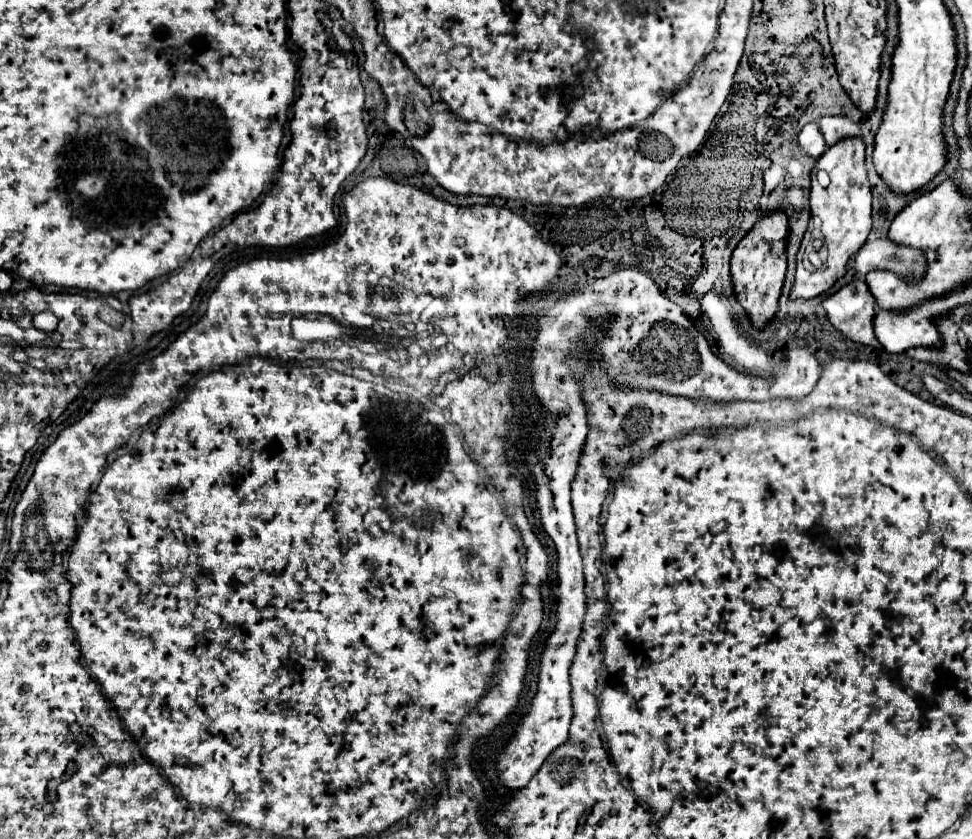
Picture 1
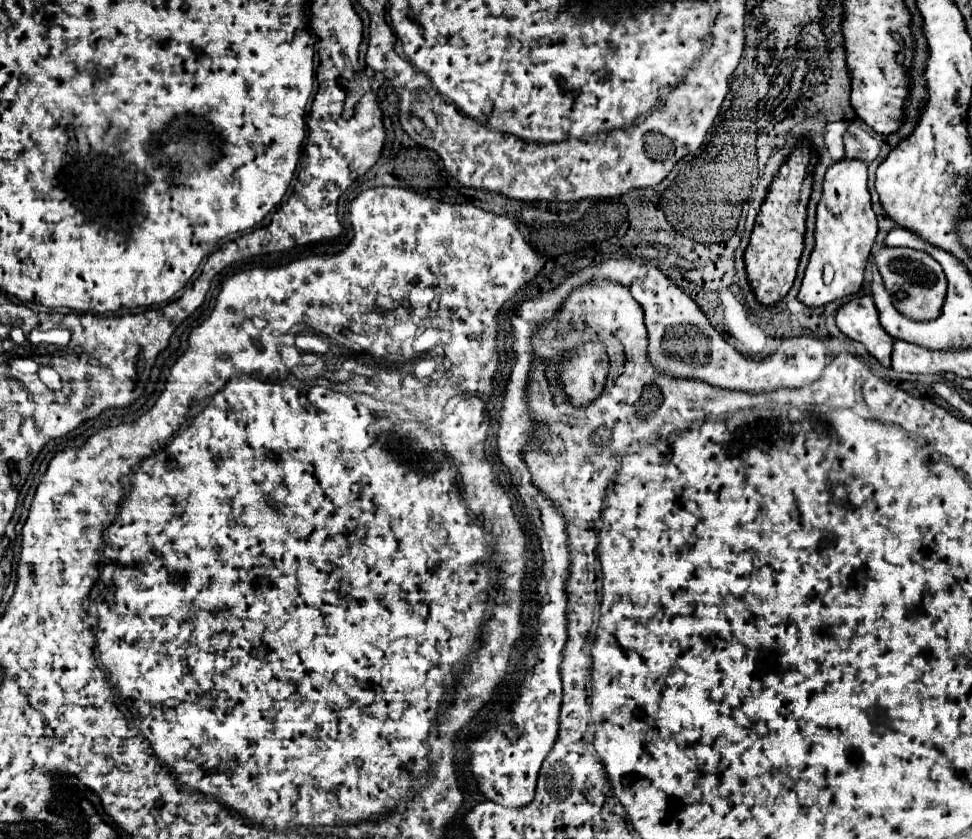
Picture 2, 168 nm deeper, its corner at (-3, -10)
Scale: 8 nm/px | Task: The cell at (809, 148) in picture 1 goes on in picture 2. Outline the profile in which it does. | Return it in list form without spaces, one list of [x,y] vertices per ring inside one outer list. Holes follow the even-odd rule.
[[[838,121],[838,123],[828,123],[826,127],[826,135],[824,135],[824,141],[826,141],[826,147],[832,155],[834,161],[840,161],[844,159],[844,133],[848,131],[848,123],[844,121]]]

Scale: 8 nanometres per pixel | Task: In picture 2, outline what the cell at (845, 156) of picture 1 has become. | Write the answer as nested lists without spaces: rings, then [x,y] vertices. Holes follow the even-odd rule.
[[[842,159],[826,171],[814,235],[816,245],[802,279],[798,299],[808,307],[824,307],[834,299],[858,293],[864,281],[864,269],[870,257],[870,249],[876,239],[876,215],[872,211],[870,193],[866,187],[866,163],[860,163],[856,159]],[[826,265],[834,267],[834,279],[830,285],[826,285],[822,279]]]

